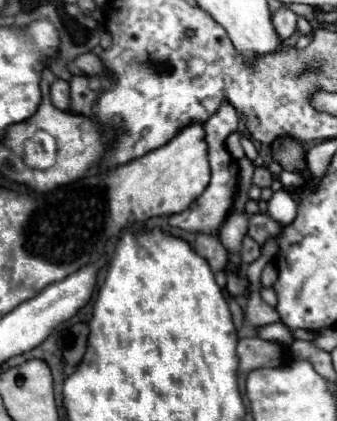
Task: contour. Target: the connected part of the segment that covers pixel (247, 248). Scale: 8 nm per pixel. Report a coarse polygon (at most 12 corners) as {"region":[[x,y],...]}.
{"region":[[243,238],[241,262],[251,264],[261,256],[259,244]]}

